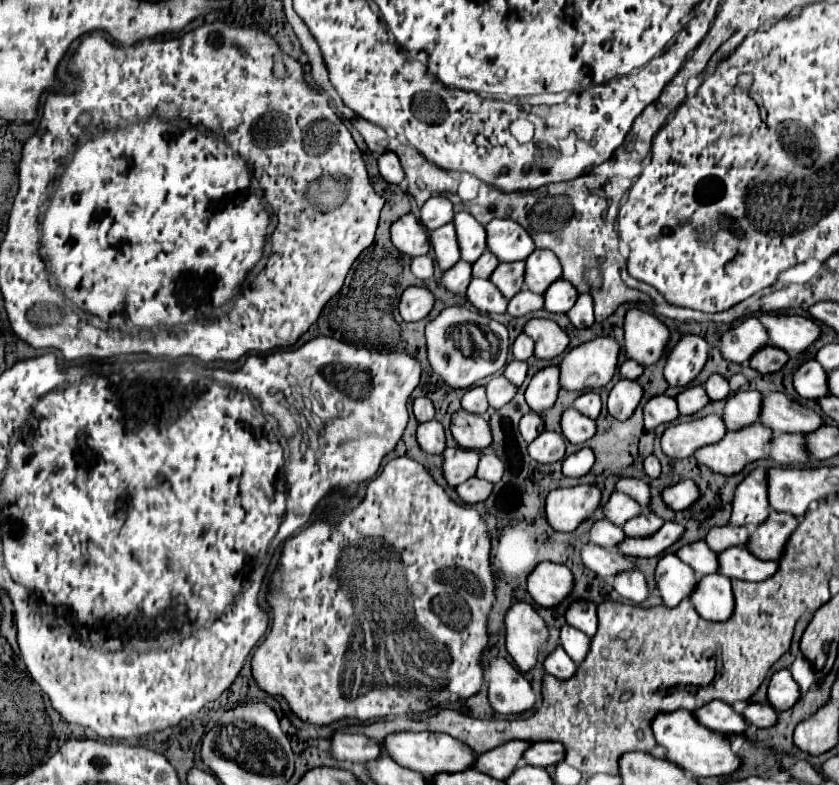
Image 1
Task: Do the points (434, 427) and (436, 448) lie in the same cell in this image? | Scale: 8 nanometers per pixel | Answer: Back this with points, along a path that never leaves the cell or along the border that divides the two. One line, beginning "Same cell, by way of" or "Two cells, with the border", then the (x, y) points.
Same cell, by way of (431, 439)

